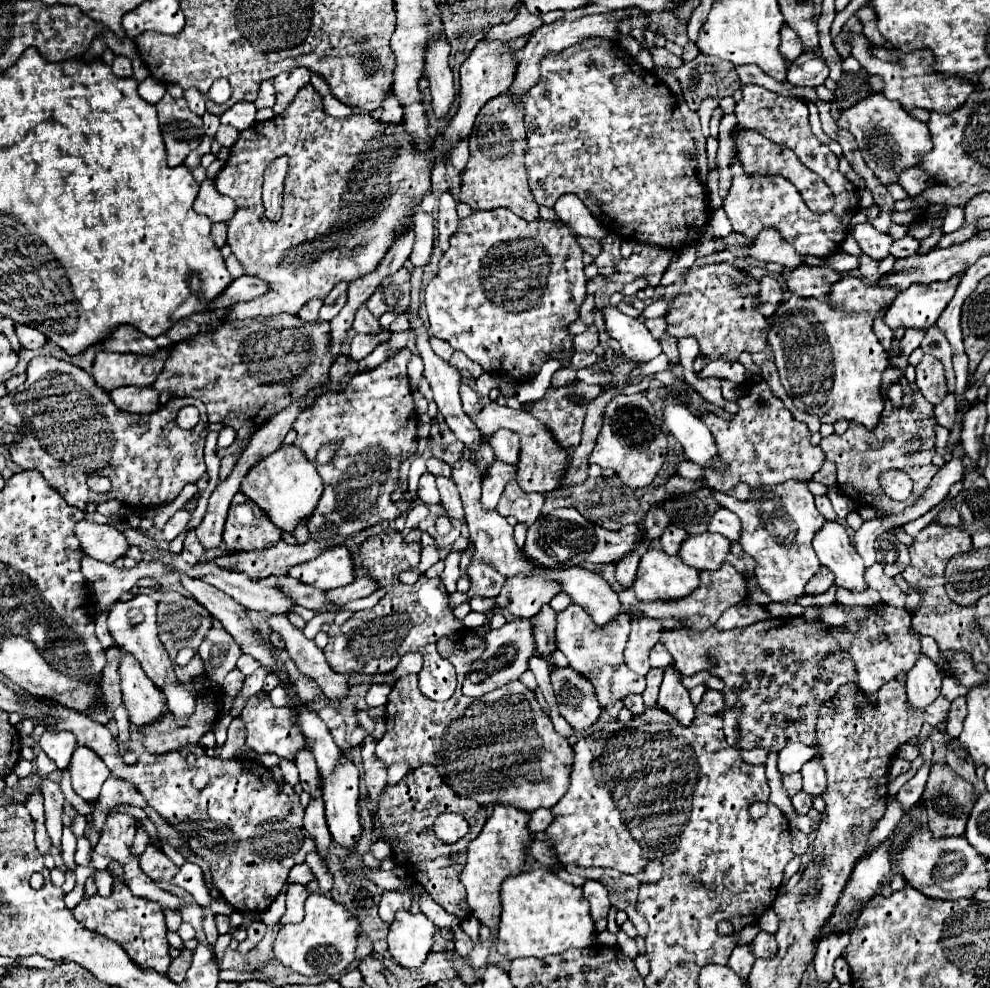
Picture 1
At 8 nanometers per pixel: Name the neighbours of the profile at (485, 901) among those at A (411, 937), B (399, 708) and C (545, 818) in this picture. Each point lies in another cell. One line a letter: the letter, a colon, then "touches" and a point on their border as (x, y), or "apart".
A: apart
B: touches (511, 805)
C: touches (528, 825)

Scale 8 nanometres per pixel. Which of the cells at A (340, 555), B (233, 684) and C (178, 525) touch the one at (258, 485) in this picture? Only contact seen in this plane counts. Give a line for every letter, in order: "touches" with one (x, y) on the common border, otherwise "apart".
A: apart
B: apart
C: apart

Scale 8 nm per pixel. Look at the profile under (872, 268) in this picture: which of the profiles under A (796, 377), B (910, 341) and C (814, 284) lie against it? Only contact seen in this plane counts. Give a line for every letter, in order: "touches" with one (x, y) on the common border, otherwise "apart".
A: touches (868, 282)
B: apart
C: apart

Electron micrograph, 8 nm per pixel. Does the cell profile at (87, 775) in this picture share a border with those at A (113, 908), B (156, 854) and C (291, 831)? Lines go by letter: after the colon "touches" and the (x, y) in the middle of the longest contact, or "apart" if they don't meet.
A: apart
B: apart
C: touches (97, 756)

